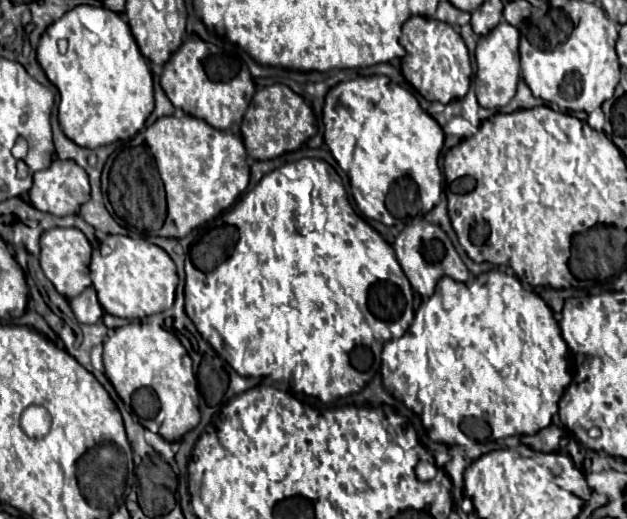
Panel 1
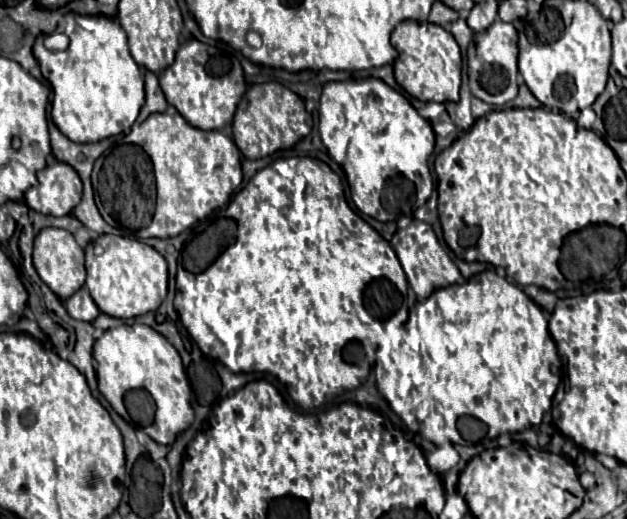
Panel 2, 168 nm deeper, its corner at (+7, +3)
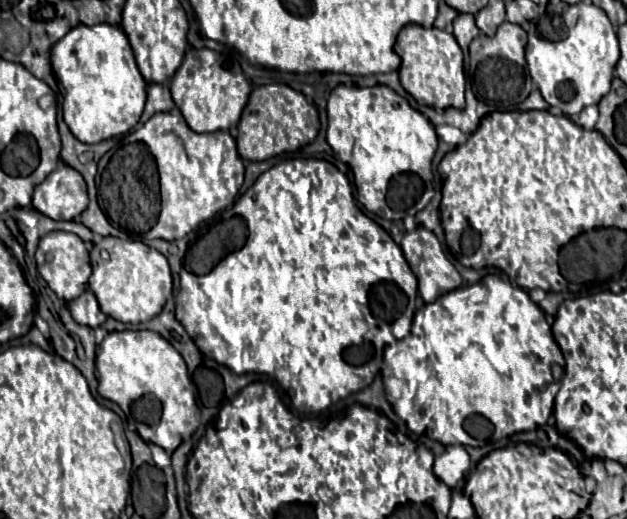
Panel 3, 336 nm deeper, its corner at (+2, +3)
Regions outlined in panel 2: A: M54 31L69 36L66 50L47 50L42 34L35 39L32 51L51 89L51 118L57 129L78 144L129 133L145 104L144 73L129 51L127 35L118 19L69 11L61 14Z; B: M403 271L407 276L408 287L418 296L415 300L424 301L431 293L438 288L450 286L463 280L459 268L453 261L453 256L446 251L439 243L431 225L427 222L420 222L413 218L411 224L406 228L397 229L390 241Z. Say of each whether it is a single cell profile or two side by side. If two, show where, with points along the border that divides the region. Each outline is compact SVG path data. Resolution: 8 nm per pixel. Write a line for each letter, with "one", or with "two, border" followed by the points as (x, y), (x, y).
A: one
B: one

